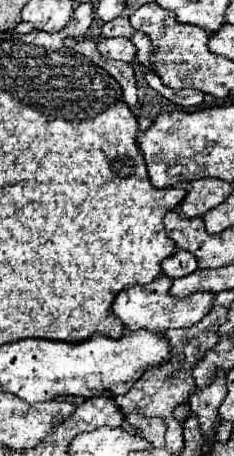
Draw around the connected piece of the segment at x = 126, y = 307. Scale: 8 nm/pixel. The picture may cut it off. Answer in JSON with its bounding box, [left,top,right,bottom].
[112,275,216,333]

